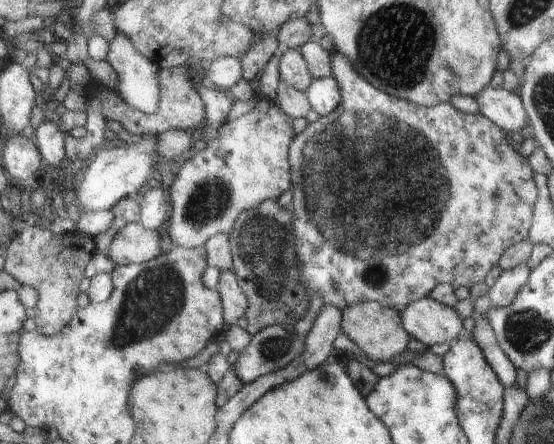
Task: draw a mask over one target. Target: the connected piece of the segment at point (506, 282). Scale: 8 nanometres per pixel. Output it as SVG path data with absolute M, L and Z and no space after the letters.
M519 264L507 271L502 271L496 283L489 288L487 295L491 300L491 311L494 307L508 306L518 291L526 284L531 270L527 264Z

